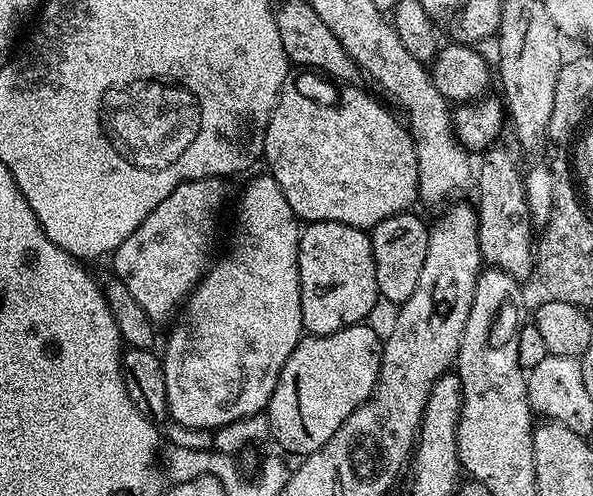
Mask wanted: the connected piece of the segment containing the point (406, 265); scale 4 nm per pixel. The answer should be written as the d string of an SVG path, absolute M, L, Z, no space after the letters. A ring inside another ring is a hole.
M402 213L400 215L392 215L383 221L379 221L379 225L375 225L368 232L371 241L371 249L373 250L373 260L375 261L375 277L377 278L377 290L380 298L385 299L392 305L400 305L407 301L407 297L411 297L411 293L415 293L415 285L419 285L419 273L423 273L423 261L427 258L427 245L429 244L430 228L425 227L425 223L419 216L414 213Z

